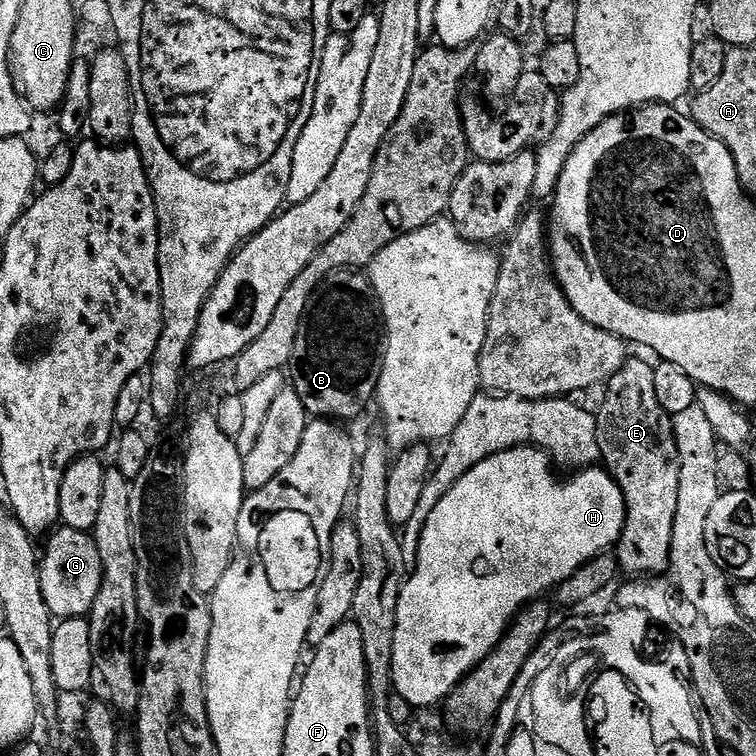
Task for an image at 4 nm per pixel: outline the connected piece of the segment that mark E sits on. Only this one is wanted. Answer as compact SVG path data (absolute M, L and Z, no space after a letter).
M629 358L625 360L624 365L618 370L618 374L614 374L612 379L608 381L606 385L606 391L608 393L604 396L604 405L598 408L596 412L596 425L598 426L598 450L600 451L600 459L602 461L603 467L609 472L614 478L614 482L618 482L618 486L622 490L622 498L626 502L626 522L624 523L624 529L620 535L620 540L616 544L614 549L614 555L618 563L620 563L620 572L626 574L629 572L629 577L632 578L655 578L668 571L668 559L672 553L672 539L674 538L674 518L678 514L678 482L680 481L680 455L678 454L678 446L676 445L676 439L674 438L674 430L672 429L672 417L668 415L667 412L662 410L662 406L658 406L658 394L654 394L654 367L651 363L647 364L644 360L635 360L635 358Z

